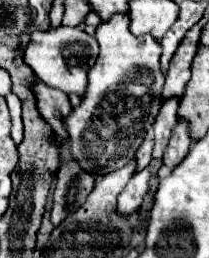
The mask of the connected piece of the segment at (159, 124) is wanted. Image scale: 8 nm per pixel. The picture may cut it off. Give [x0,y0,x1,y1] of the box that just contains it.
[153,99,177,159]

